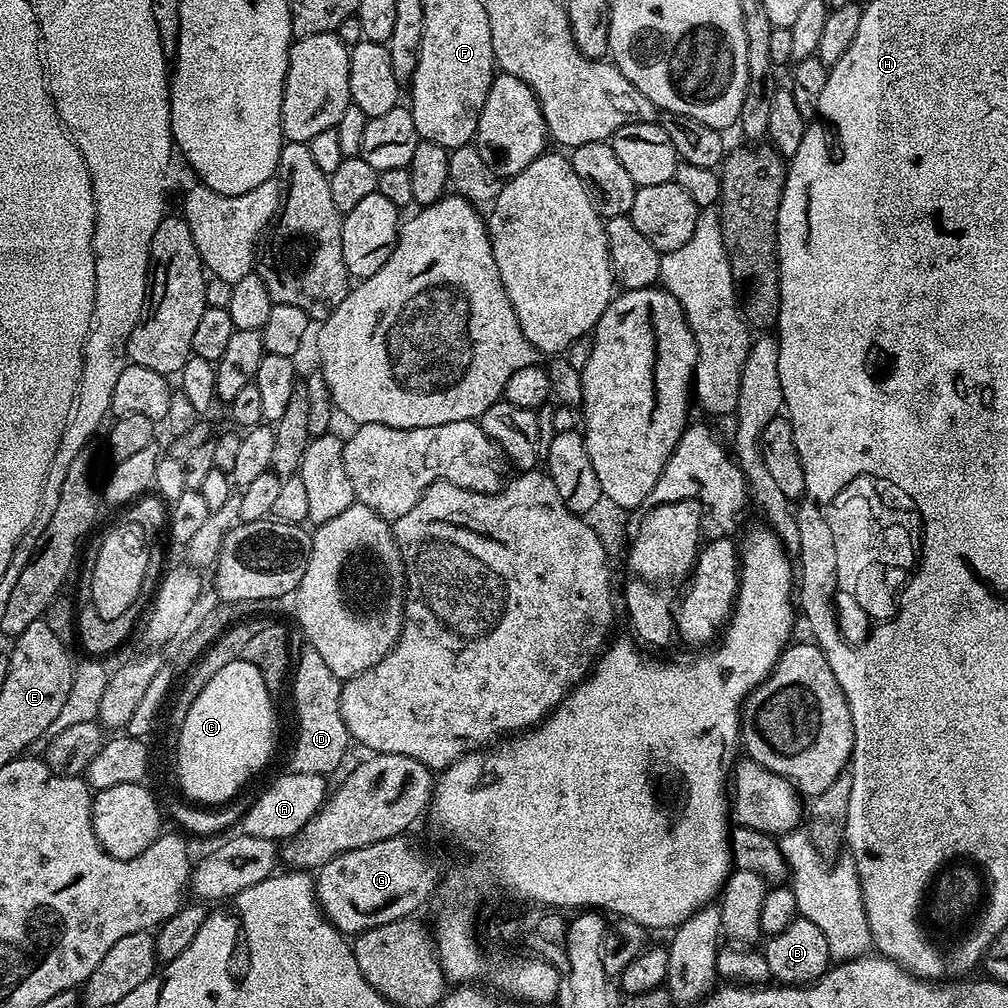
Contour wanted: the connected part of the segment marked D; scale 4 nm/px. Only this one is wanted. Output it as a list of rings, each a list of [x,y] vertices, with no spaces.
[[[304,646],[300,657],[295,657],[290,688],[292,684],[292,704],[296,707],[296,745],[286,765],[287,771],[327,777],[328,772],[334,771],[343,762],[350,737],[340,713],[341,683],[337,676],[330,674],[330,666],[326,666],[318,650]]]

